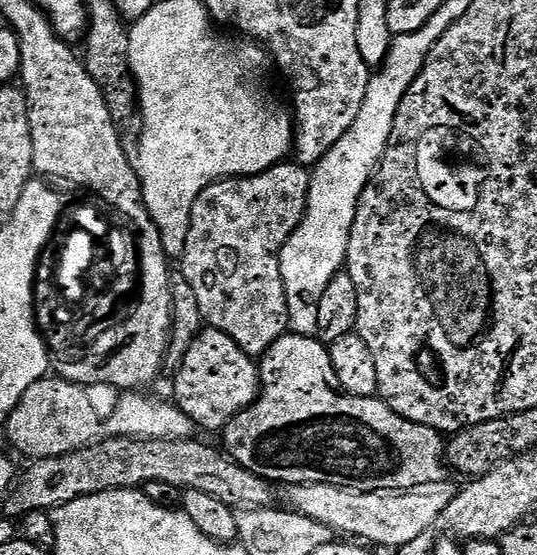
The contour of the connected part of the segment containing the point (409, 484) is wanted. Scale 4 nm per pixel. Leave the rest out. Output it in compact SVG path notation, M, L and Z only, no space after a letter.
M286 333L267 349L259 359L259 374L261 376L261 393L258 395L248 409L240 411L228 425L223 428L225 435L224 450L230 459L234 459L243 469L255 473L260 479L267 479L274 485L296 485L298 483L326 483L327 485L339 485L340 487L350 487L353 491L416 491L419 487L426 487L432 483L446 482L447 464L445 462L445 443L442 432L431 429L427 425L419 425L407 421L399 413L395 413L384 399L374 397L364 399L342 393L337 388L337 378L335 369L331 365L329 348L320 339L311 335L298 335L296 333Z

